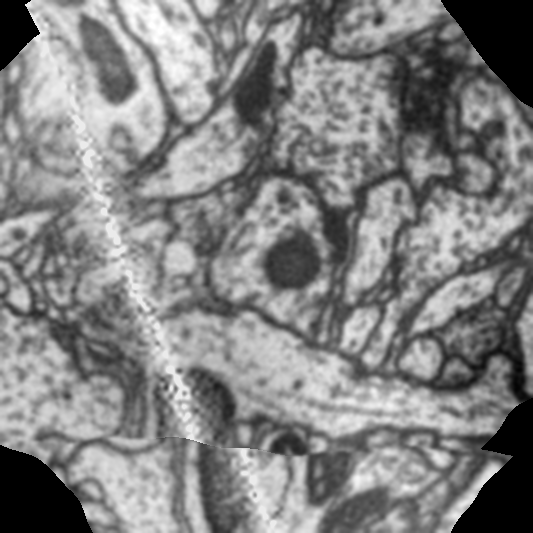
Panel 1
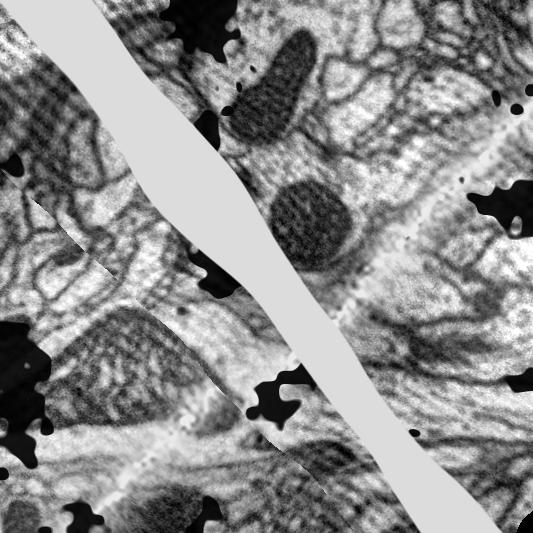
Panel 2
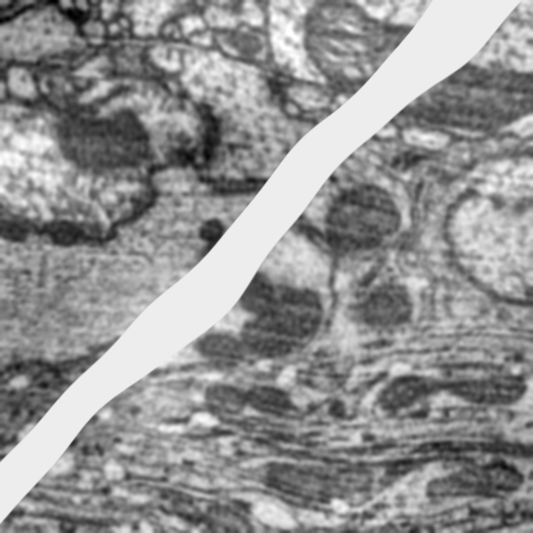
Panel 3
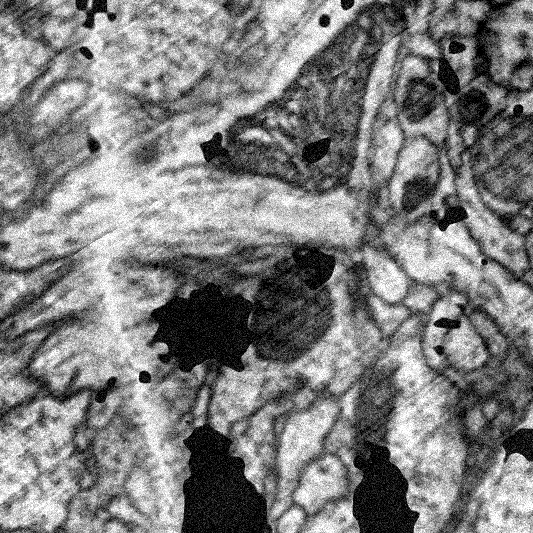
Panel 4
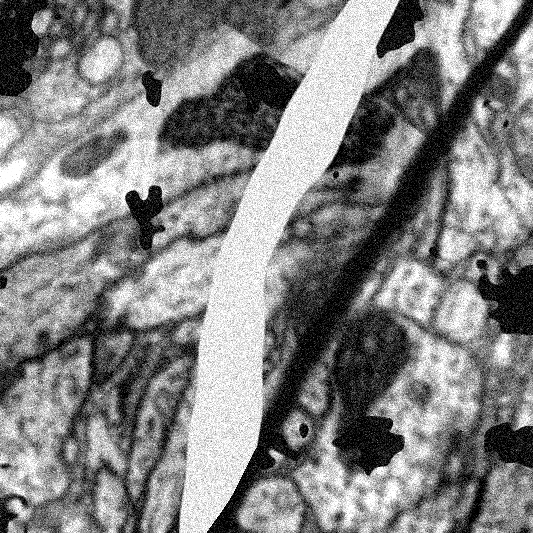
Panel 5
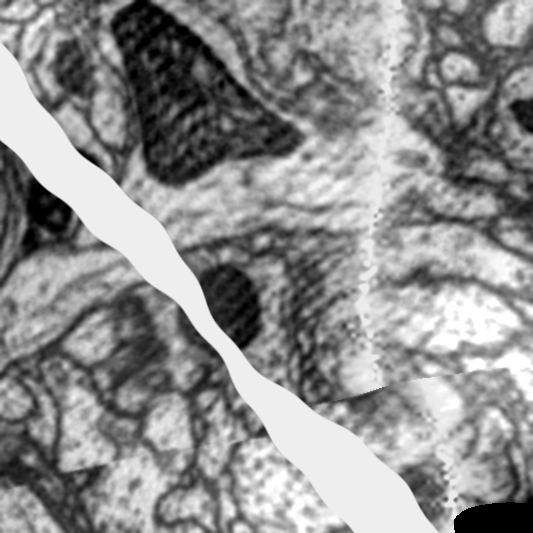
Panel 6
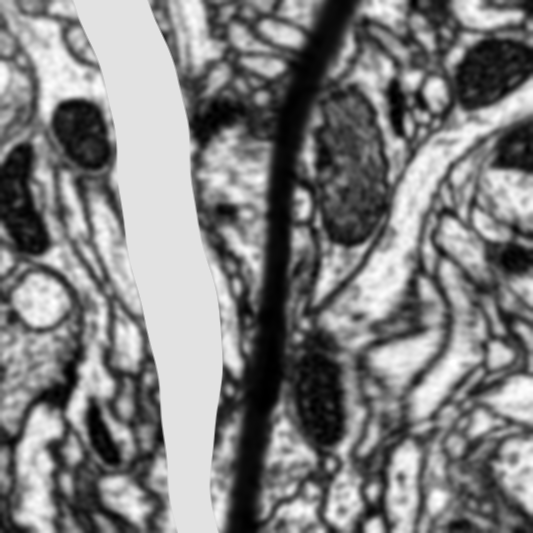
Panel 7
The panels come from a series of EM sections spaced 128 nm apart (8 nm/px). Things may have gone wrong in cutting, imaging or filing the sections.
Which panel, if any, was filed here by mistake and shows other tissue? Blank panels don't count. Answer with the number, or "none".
3

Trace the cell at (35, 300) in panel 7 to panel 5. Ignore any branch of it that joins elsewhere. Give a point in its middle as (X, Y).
(463, 315)

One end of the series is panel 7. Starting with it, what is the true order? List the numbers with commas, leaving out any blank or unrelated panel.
7, 1, 6, 4, 2, 5

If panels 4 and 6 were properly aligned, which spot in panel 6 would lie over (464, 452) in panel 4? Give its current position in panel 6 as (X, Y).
(75, 491)

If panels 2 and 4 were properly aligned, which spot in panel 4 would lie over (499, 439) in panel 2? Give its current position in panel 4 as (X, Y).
(17, 205)

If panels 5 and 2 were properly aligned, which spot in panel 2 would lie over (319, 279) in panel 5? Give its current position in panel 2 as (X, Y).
(307, 254)

